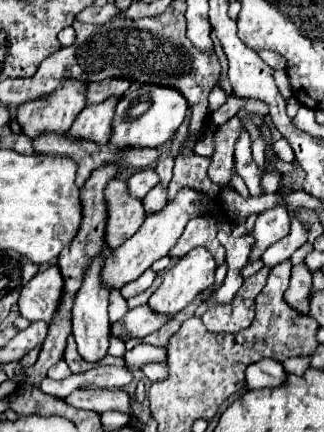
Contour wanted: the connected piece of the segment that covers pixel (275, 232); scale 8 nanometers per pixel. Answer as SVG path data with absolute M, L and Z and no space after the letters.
M276 204L274 208L258 214L254 230L250 232L250 236L254 238L254 244L252 244L252 250L248 256L248 264L260 260L264 250L270 244L282 240L288 234L288 230L290 230L290 214L284 206Z

